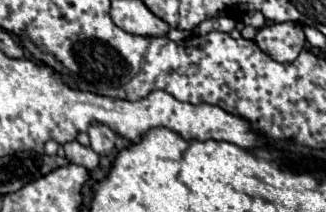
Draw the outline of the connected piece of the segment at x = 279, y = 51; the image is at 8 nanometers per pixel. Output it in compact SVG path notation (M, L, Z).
M288 21L258 29L254 41L274 61L294 61L298 53L304 49L306 37L302 25Z

